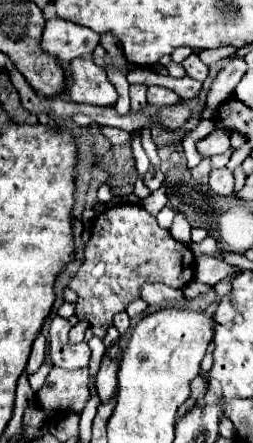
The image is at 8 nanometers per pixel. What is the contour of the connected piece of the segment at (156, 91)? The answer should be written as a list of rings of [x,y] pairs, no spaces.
[[[149,86],[149,90],[147,90],[147,102],[155,104],[155,106],[173,106],[179,100],[181,98],[175,96],[175,92],[171,92],[163,86]]]

